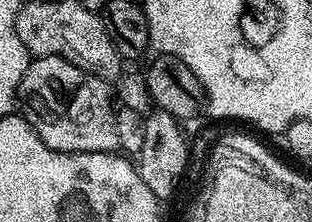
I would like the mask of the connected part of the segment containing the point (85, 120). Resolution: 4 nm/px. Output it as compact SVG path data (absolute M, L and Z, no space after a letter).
M37 57L28 64L25 75L19 84L18 100L21 102L22 116L27 118L33 131L50 149L62 153L114 153L119 149L117 143L116 102L113 89L108 82L91 73L81 71L73 63L60 57Z

